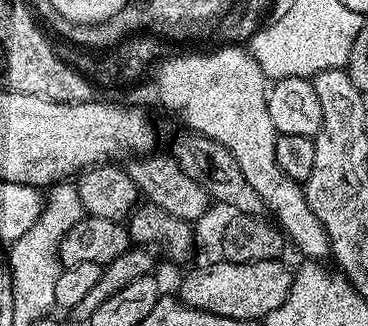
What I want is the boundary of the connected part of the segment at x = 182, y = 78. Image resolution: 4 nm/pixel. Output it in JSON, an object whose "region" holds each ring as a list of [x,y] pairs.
{"region":[[[220,46],[217,52],[188,52],[185,56],[170,56],[161,59],[155,69],[156,92],[160,95],[161,102],[170,111],[177,112],[192,127],[189,129],[195,135],[217,140],[219,144],[226,146],[226,150],[230,150],[234,158],[238,158],[238,164],[242,166],[246,180],[250,182],[250,186],[254,186],[254,190],[258,190],[267,211],[274,217],[275,223],[280,225],[280,230],[290,241],[291,247],[293,244],[304,258],[311,258],[316,262],[323,261],[325,259],[323,256],[327,257],[332,251],[328,234],[322,222],[318,220],[318,214],[310,210],[303,187],[289,178],[282,170],[282,166],[278,166],[276,157],[278,133],[274,122],[270,122],[268,113],[267,91],[270,84],[249,49],[244,46]]]}

